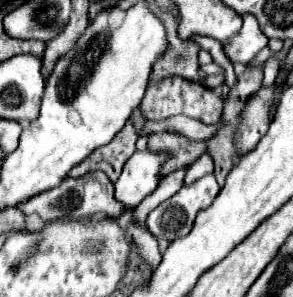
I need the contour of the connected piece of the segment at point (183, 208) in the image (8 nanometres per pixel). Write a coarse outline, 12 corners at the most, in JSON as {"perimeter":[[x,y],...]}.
{"perimeter":[[214,173],[182,187],[146,217],[168,241],[192,229],[220,185]]}

